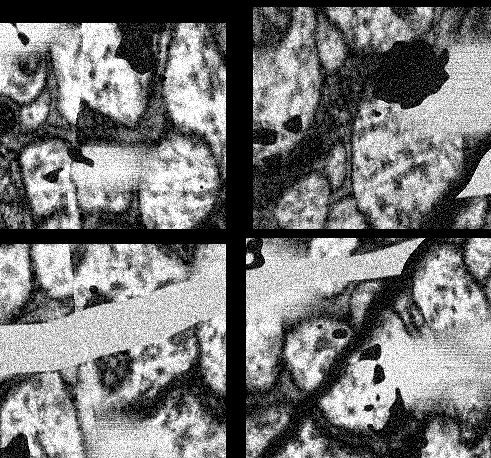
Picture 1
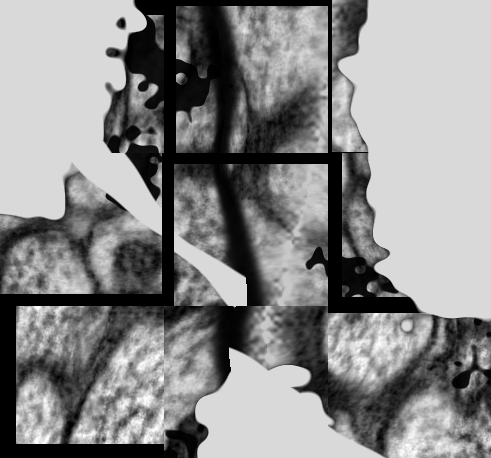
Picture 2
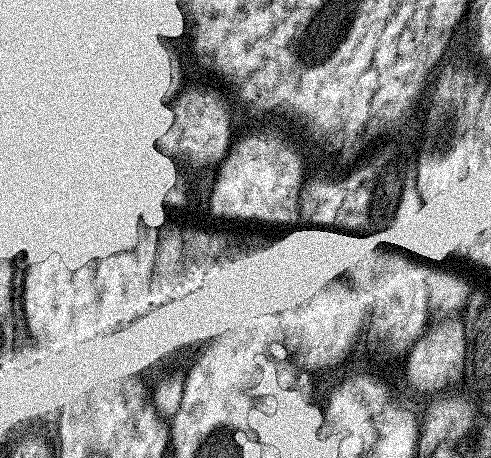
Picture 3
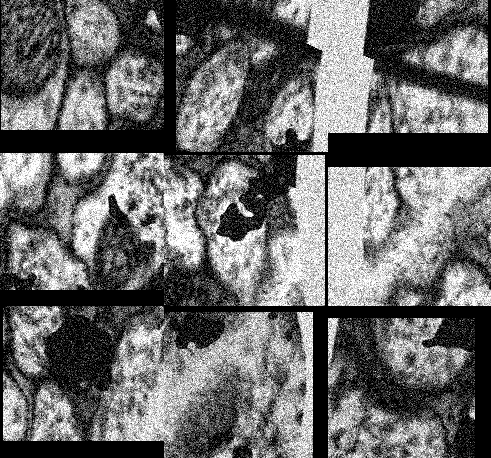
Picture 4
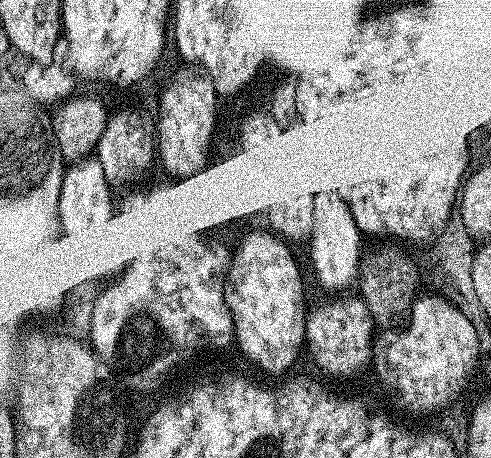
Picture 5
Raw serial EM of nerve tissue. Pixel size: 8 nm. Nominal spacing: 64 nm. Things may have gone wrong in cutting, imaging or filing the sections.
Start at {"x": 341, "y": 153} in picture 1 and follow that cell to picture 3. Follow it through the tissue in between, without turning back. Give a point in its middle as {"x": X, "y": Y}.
{"x": 170, "y": 252}

